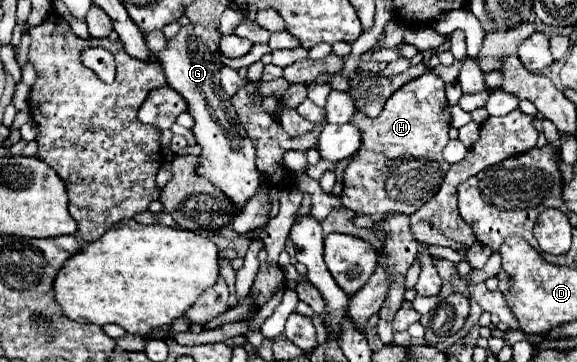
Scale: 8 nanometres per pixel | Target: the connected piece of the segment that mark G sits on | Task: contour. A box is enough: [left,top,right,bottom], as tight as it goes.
[156,26,260,208]

